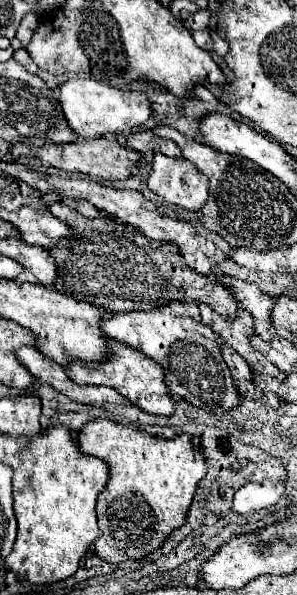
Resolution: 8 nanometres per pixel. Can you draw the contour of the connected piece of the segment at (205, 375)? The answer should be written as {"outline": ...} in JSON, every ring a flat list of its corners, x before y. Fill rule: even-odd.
{"outline":[[167,301,167,305,159,305,159,309,109,313,107,317,103,317,103,331,109,337,139,349,141,353,149,351,147,355,163,367,165,385,169,387,169,391,177,397,183,397,191,405,223,405,223,409,233,409,239,405,239,393,219,351,219,337,207,325,203,325,197,303]]}

